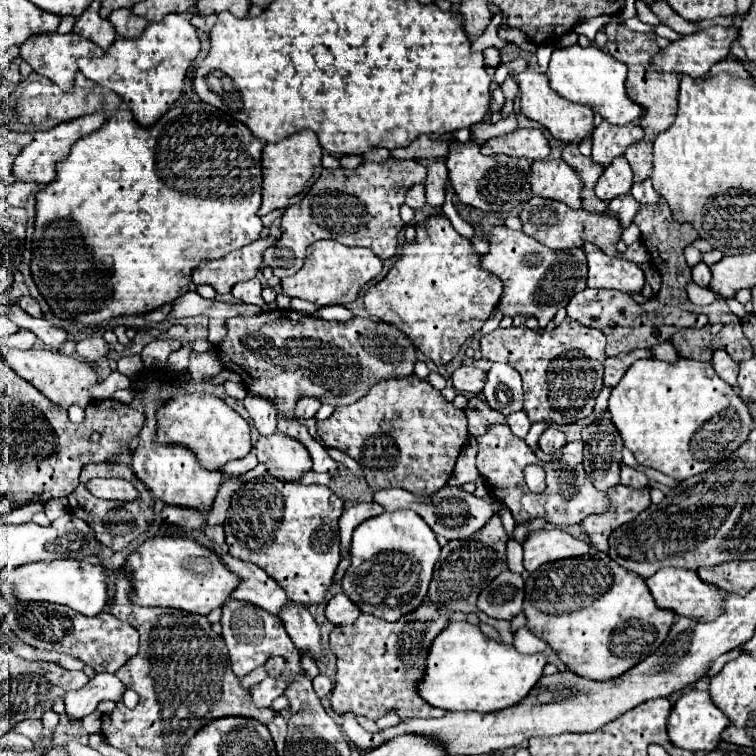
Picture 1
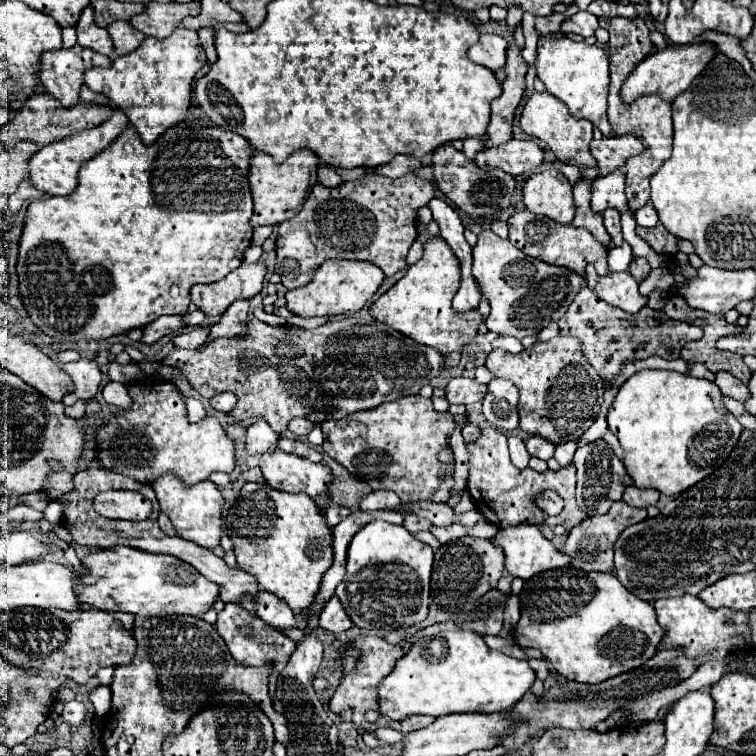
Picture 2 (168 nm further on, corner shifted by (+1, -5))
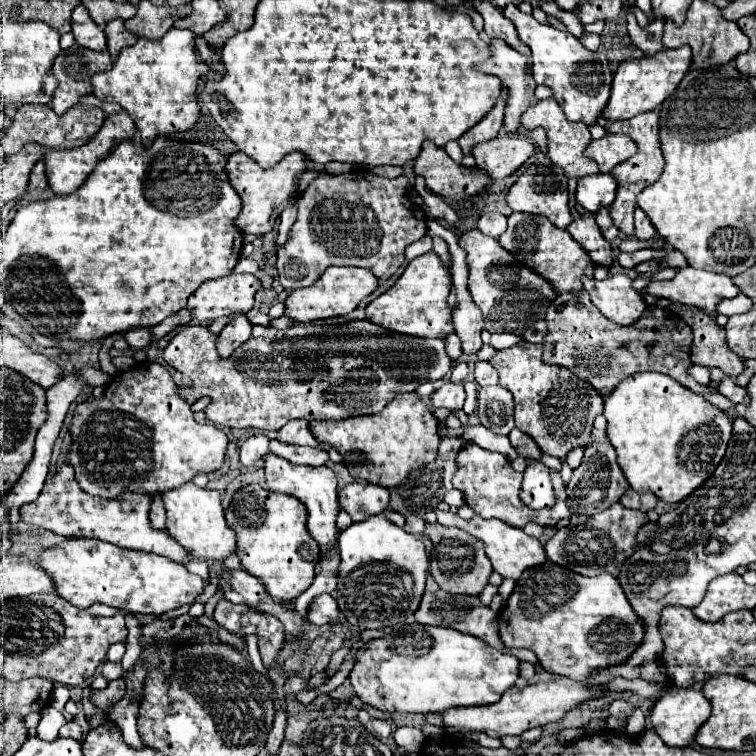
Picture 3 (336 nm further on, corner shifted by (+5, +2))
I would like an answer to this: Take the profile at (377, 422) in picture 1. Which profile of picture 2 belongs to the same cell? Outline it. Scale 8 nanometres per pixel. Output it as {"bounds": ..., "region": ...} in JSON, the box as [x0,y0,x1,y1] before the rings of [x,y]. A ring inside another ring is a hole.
{"bounds":[320,395,456,503],"region":[[[410,395],[410,397],[402,397],[398,401],[392,403],[384,403],[380,407],[376,407],[374,411],[360,411],[354,413],[346,419],[340,421],[324,421],[320,425],[322,433],[324,433],[324,451],[336,459],[342,467],[346,467],[354,477],[362,479],[364,483],[368,483],[372,489],[390,489],[394,491],[404,503],[412,503],[412,501],[424,501],[424,499],[432,499],[434,491],[440,485],[440,461],[438,461],[438,451],[448,445],[448,439],[454,431],[456,423],[452,419],[450,413],[436,413],[432,407],[430,399],[424,399],[420,395]]]}

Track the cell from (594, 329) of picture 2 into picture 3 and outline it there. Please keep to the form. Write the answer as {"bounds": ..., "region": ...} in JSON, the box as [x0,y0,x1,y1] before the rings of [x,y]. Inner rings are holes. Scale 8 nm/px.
{"bounds":[544,288,736,412],"region":[[[582,288],[578,296],[570,296],[574,292],[564,292],[554,298],[550,304],[550,310],[546,312],[548,320],[548,334],[544,338],[544,362],[562,364],[570,370],[574,370],[580,378],[590,382],[602,396],[610,394],[618,382],[622,382],[626,376],[634,372],[662,372],[684,384],[686,388],[702,394],[708,398],[714,406],[728,412],[736,404],[724,398],[716,388],[702,386],[694,382],[686,368],[690,366],[688,350],[692,346],[692,328],[674,312],[658,308],[658,306],[646,306],[642,316],[630,324],[630,326],[618,326],[616,322],[608,320],[600,310],[592,304],[588,292]]]}

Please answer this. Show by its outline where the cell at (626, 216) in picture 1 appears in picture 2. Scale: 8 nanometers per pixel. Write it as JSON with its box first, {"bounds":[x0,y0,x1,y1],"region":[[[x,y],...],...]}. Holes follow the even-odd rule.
{"bounds":[602,209,624,247],"region":[[[606,209],[602,213],[602,217],[604,217],[604,227],[608,229],[608,233],[612,237],[612,245],[614,247],[620,247],[624,243],[622,231],[620,231],[620,213],[614,211],[614,209]]]}

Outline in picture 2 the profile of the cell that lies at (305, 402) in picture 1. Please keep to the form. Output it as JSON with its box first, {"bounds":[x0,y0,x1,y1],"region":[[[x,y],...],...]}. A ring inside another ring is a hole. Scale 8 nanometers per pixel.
{"bounds":[288,419,314,437],"region":[[[292,419],[290,425],[288,425],[288,429],[294,435],[298,435],[298,437],[306,437],[314,429],[314,423],[310,423],[308,419]]]}

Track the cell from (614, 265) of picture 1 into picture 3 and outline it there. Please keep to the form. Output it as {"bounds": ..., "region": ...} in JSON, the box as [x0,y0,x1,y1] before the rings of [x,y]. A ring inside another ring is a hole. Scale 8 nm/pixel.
{"bounds":[584,274,646,324],"region":[[[610,274],[604,280],[584,278],[584,288],[588,290],[592,304],[618,324],[636,322],[646,308],[642,294],[632,288],[632,278],[628,274]]]}

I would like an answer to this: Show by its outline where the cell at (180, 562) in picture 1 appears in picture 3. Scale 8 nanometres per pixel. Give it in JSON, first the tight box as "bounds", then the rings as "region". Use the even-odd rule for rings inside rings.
{"bounds":[40,538,204,616],"region":[[[96,538],[64,540],[42,552],[40,566],[54,578],[58,596],[78,608],[88,608],[100,602],[132,614],[160,616],[184,604],[194,604],[204,592],[204,580],[188,572],[182,564],[166,556],[120,548]]]}

